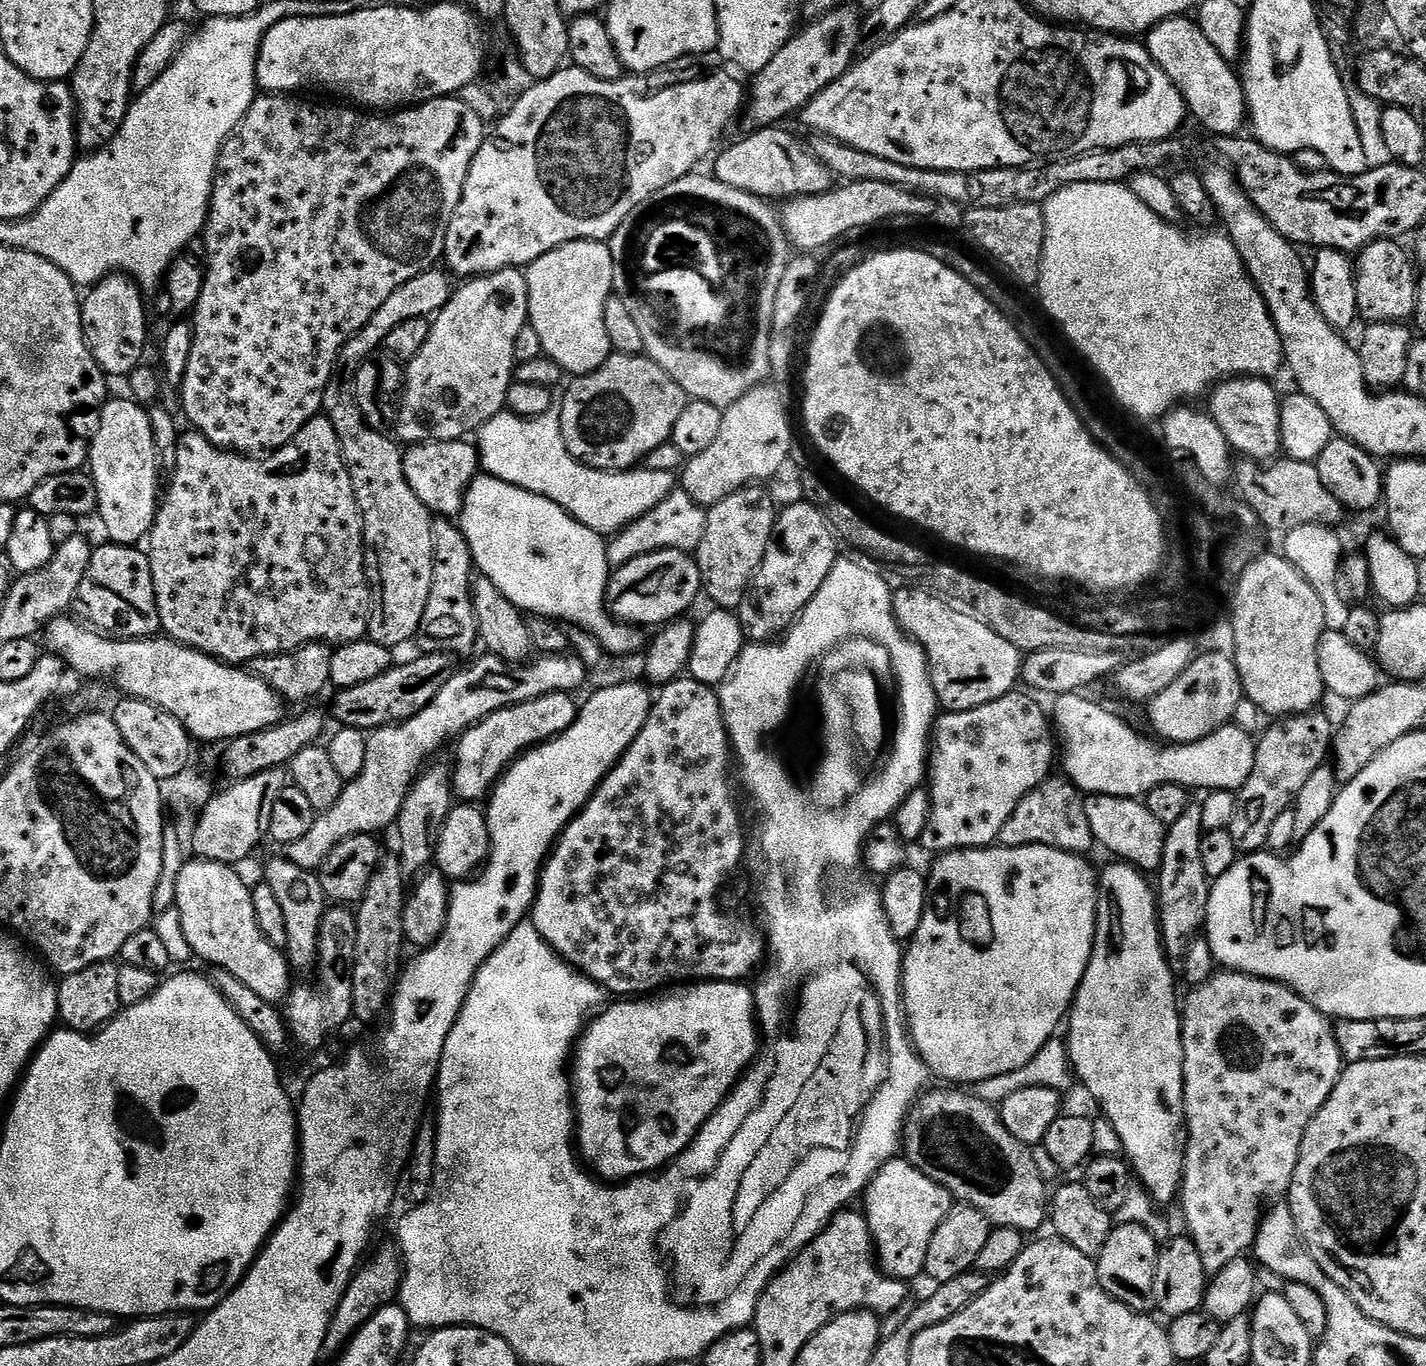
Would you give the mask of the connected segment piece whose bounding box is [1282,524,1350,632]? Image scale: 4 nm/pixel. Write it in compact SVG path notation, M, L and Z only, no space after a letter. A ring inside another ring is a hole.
M1325 524L1298 526L1283 537L1282 555L1314 586L1314 590L1322 598L1324 607L1324 623L1331 631L1343 632L1346 621L1350 619L1349 601L1344 601L1341 579L1341 565L1346 557L1344 544L1340 541L1339 531L1328 528Z

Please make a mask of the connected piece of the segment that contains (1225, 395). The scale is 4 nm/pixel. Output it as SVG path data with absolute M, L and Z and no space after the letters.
M1233 376L1221 380L1207 397L1208 415L1218 422L1218 430L1226 434L1229 449L1241 457L1271 462L1281 455L1284 446L1280 429L1282 396L1276 393L1272 383L1271 379L1262 376Z

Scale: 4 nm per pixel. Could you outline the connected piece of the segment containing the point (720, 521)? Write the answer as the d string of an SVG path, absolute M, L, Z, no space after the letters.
M764 486L739 488L707 509L706 528L694 551L694 559L700 571L703 595L708 595L717 609L739 609L766 554L777 515L778 505L771 501L769 489Z

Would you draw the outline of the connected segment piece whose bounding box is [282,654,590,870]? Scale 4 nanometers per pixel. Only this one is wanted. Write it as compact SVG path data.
M484 654L469 668L453 671L430 706L418 710L418 714L408 720L387 724L385 728L367 733L366 766L362 766L362 774L345 783L344 793L338 802L334 802L330 810L319 813L310 830L306 830L298 842L283 845L283 855L298 866L316 870L330 850L338 846L338 842L351 836L380 834L383 828L391 829L413 780L447 740L455 741L461 732L473 728L479 720L485 720L503 708L555 692L575 693L575 688L582 687L587 676L590 676L589 669L575 654L540 654L515 666L497 656Z

